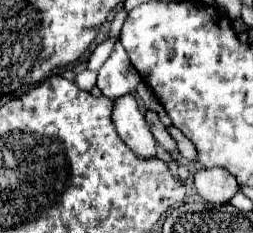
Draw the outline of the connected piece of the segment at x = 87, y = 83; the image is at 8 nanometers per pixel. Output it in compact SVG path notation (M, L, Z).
M86 69L86 71L82 71L82 73L78 73L78 75L76 75L74 83L76 83L80 89L90 91L90 89L96 85L96 77L98 77L98 73L96 73L96 71Z

